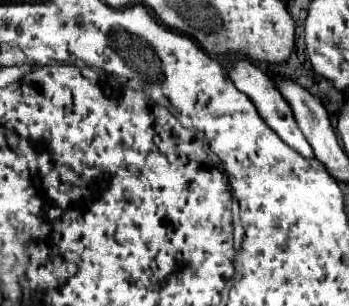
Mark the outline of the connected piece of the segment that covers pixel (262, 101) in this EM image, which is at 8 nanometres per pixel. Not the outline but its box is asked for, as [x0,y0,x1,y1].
[229,59,313,159]

